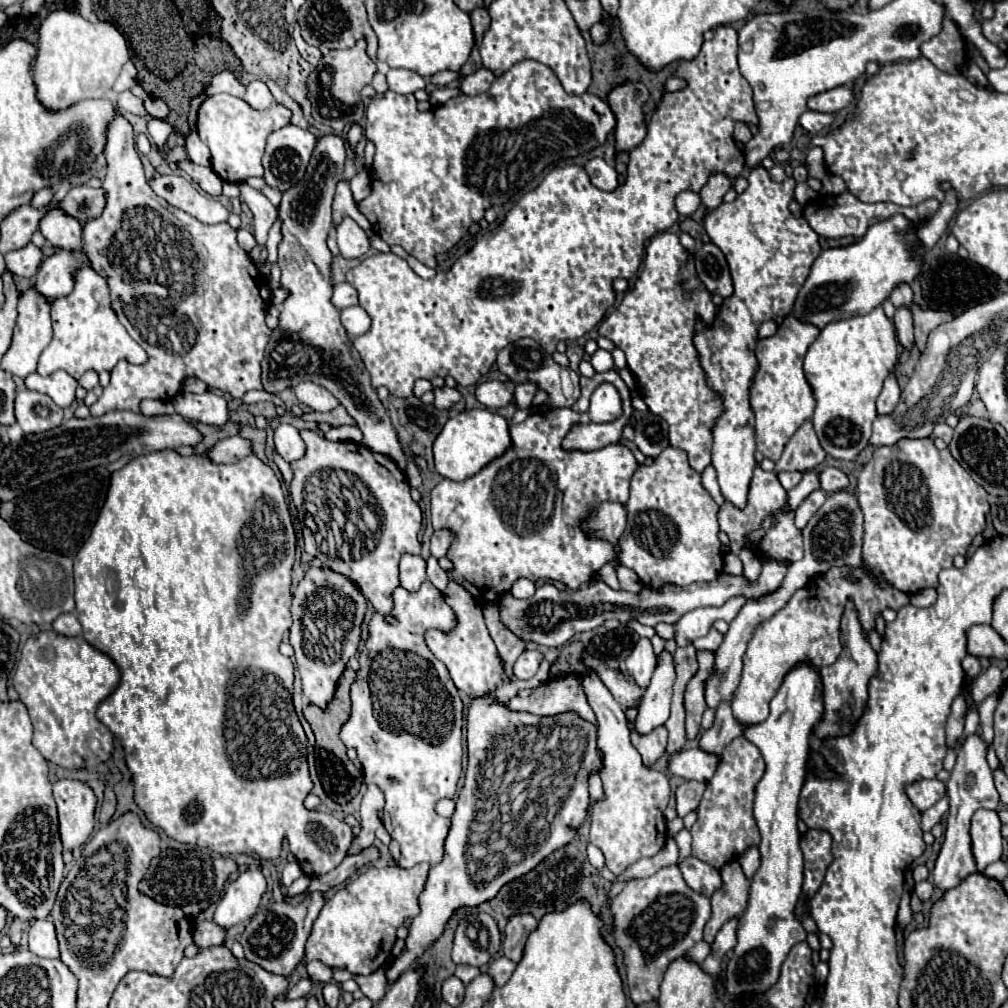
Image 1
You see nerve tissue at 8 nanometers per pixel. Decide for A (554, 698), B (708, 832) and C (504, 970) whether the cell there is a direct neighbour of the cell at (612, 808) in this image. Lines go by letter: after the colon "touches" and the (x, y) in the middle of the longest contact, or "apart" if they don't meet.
A: touches (588, 700)
B: apart
C: apart

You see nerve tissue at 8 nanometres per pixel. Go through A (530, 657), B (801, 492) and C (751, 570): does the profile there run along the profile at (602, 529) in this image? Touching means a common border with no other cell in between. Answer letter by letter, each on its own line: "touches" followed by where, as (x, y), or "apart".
A: apart
B: apart
C: apart

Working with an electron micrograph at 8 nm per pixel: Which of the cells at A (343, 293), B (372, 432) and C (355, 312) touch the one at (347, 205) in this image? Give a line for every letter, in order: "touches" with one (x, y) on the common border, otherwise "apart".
A: apart
B: touches (332, 202)
C: apart

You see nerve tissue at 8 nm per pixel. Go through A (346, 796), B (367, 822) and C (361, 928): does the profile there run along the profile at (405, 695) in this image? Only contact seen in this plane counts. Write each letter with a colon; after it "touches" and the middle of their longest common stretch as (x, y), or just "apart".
A: touches (350, 712)
B: touches (383, 796)
C: touches (414, 864)

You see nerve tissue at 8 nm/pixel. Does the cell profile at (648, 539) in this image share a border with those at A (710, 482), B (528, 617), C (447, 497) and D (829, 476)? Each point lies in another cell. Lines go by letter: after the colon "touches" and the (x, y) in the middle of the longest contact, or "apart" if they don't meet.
A: touches (708, 491)
B: touches (681, 585)
C: touches (629, 485)
D: apart

